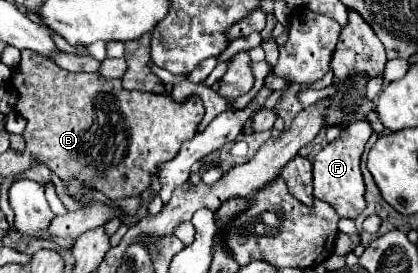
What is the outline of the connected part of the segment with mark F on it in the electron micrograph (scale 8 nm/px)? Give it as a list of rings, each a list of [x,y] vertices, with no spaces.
[[[367,120],[355,122],[351,126],[347,126],[337,140],[329,142],[327,146],[323,146],[315,160],[313,160],[313,176],[315,176],[315,190],[313,196],[319,200],[329,202],[339,216],[347,216],[347,218],[355,218],[363,208],[365,208],[365,200],[363,200],[363,192],[365,192],[365,184],[363,184],[363,176],[359,170],[359,160],[363,154],[363,148],[369,140],[369,136],[373,134],[373,128]]]

